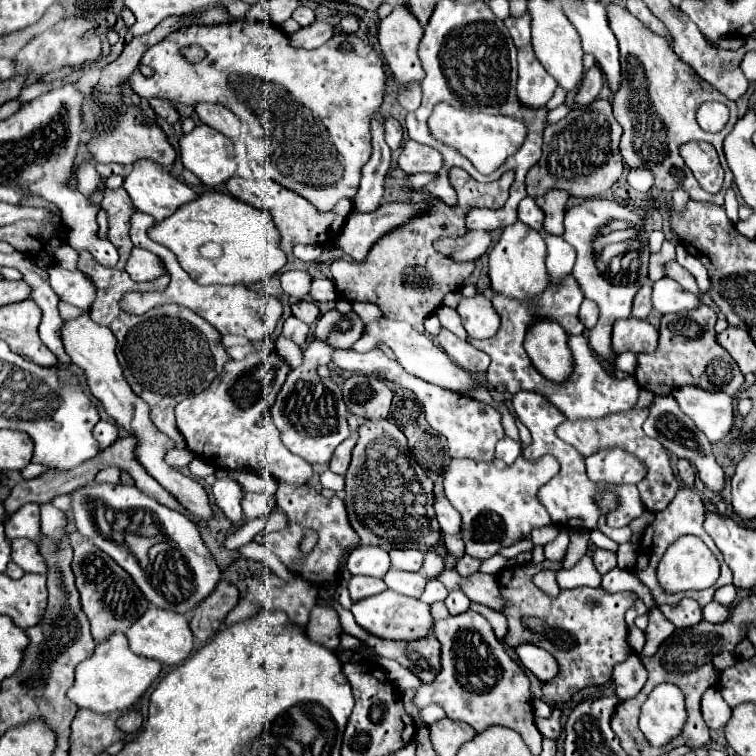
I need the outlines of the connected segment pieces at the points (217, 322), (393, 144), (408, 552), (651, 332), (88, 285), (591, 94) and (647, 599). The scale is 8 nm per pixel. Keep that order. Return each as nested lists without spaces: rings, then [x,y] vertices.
[[[133,211],[131,215],[131,241],[137,245],[137,247],[143,247],[151,253],[155,253],[157,257],[163,259],[167,271],[169,271],[169,277],[171,277],[171,283],[169,287],[165,289],[165,293],[129,293],[125,295],[123,299],[123,309],[127,313],[145,313],[147,309],[151,309],[153,305],[161,305],[161,303],[179,303],[179,305],[185,305],[189,309],[193,309],[197,315],[201,315],[203,319],[207,319],[221,335],[225,333],[235,333],[235,335],[243,335],[247,337],[249,341],[263,341],[265,339],[265,323],[261,319],[261,297],[245,287],[245,285],[199,285],[197,281],[193,281],[189,277],[189,273],[185,273],[175,255],[169,253],[167,247],[161,247],[159,243],[151,241],[147,237],[147,229],[155,223],[155,219],[147,213],[141,213],[141,211]]]
[[[393,117],[385,119],[385,141],[391,147],[391,151],[397,151],[401,147],[401,139],[403,139],[401,135],[403,135],[403,129],[401,129],[399,121]]]
[[[391,549],[391,567],[401,571],[419,571],[423,565],[423,551],[419,549]]]
[[[629,317],[615,321],[611,345],[615,353],[623,353],[623,351],[651,353],[657,347],[657,339],[659,333],[651,323]]]
[[[59,265],[49,267],[47,273],[49,273],[51,287],[59,295],[61,301],[71,303],[83,311],[91,309],[91,305],[95,303],[95,297],[97,297],[97,287],[85,273],[81,273],[79,269],[67,271]]]
[[[593,65],[583,77],[583,81],[581,81],[581,85],[575,93],[575,103],[573,105],[575,107],[587,107],[591,101],[597,99],[601,87],[603,87],[603,73],[597,65]]]
[[[615,567],[613,571],[609,571],[609,573],[603,575],[601,587],[603,587],[605,591],[609,591],[609,593],[633,591],[633,593],[639,595],[639,599],[641,599],[647,607],[653,607],[653,595],[651,595],[649,587],[645,587],[631,571],[625,571],[625,569]]]

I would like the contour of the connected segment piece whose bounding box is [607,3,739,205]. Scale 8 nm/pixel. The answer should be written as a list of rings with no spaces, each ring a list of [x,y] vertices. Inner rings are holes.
[[[607,3],[607,19],[613,35],[619,41],[621,49],[621,91],[613,97],[613,113],[617,123],[623,127],[619,151],[623,155],[623,161],[629,167],[647,167],[655,173],[655,187],[663,191],[673,191],[677,187],[683,187],[691,199],[697,201],[713,201],[723,205],[723,193],[731,187],[733,173],[729,171],[725,153],[723,153],[723,139],[733,131],[733,125],[737,123],[737,105],[735,101],[729,101],[725,95],[721,95],[717,89],[713,89],[709,83],[703,83],[695,71],[683,63],[675,51],[669,47],[667,39],[661,39],[659,35],[653,35],[643,23],[637,21],[635,15],[631,15],[627,9]],[[633,81],[647,81],[645,87],[637,87]],[[705,101],[721,101],[731,109],[731,119],[727,123],[727,129],[721,133],[705,133],[695,119],[695,113],[701,103]],[[687,141],[709,141],[721,159],[721,165],[725,169],[725,185],[719,193],[707,193],[685,161],[679,155],[679,147]]]

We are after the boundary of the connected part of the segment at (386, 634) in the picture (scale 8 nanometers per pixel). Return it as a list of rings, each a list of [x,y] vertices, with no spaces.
[[[391,589],[383,591],[381,595],[369,597],[369,599],[361,599],[361,603],[353,603],[351,613],[365,631],[369,631],[371,635],[381,637],[381,639],[415,641],[415,639],[423,639],[433,629],[431,607],[427,603],[407,597],[407,595],[401,595],[401,593],[395,593]]]

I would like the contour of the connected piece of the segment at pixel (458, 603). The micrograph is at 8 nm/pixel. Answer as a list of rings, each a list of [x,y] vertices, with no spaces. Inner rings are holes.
[[[452,591],[449,593],[449,597],[445,599],[445,605],[449,609],[451,615],[459,615],[459,613],[465,613],[469,609],[469,599],[461,591]]]

